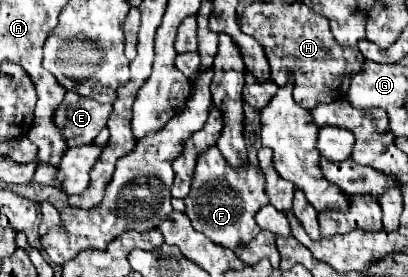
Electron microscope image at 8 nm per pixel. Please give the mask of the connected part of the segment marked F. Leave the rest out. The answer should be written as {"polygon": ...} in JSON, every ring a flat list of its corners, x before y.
{"polygon":[[217,146,201,154,193,176,193,190,189,192,189,198,185,198,185,214,197,232,203,232,225,248,237,250,261,232,255,214,265,204,269,204,269,196,265,192,265,176,261,170,253,166,249,166,249,170,229,170]]}

